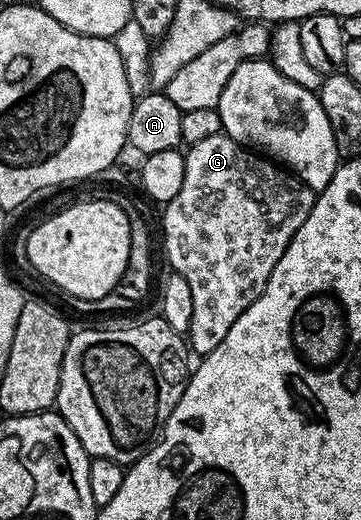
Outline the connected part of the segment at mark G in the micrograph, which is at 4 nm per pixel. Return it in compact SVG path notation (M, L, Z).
M223 132L187 147L184 159L186 177L182 179L182 189L163 207L164 254L171 269L190 284L190 296L194 299L187 345L193 355L207 356L226 340L226 332L230 332L234 320L262 296L266 280L270 280L270 272L274 272L274 264L282 260L282 252L286 252L294 232L298 232L306 216L310 216L317 191L311 190L285 167L240 146Z

